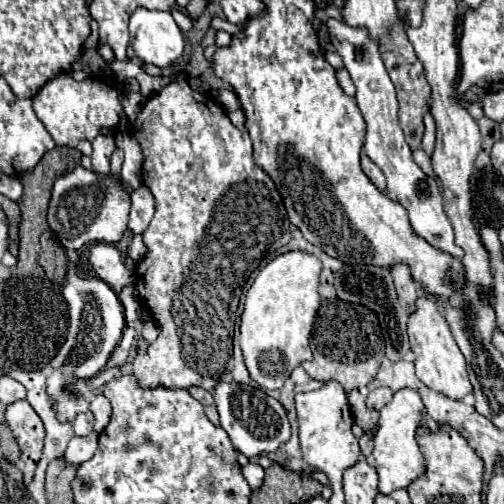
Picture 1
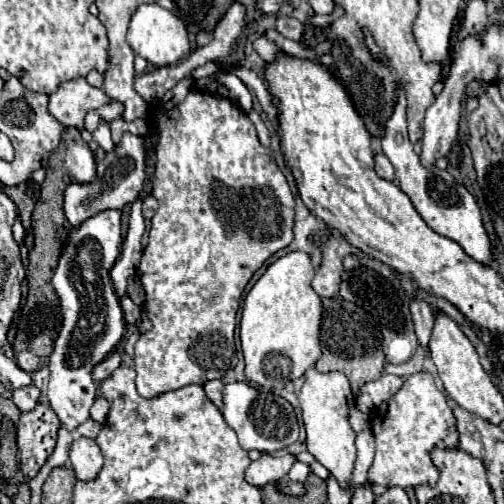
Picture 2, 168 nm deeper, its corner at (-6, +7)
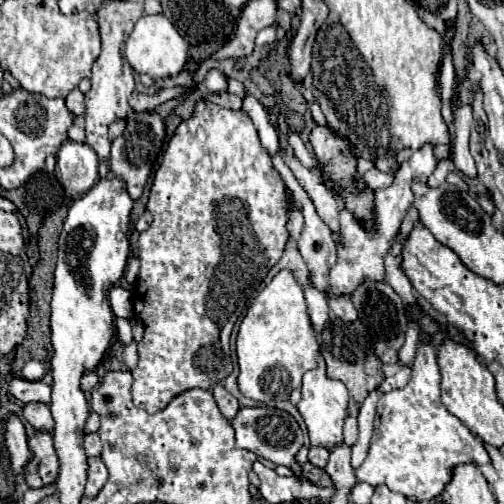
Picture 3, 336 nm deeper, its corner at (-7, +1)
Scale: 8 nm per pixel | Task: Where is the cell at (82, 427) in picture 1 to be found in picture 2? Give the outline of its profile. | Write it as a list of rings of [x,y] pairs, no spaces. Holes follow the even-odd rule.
[[[87,420],[87,422],[83,422],[79,428],[77,428],[77,434],[79,436],[85,436],[85,438],[95,438],[97,434],[99,434],[99,424],[95,424],[95,420]]]

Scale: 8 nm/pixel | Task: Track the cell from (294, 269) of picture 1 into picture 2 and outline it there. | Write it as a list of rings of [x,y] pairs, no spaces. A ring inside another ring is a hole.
[[[289,252],[277,258],[245,296],[239,332],[249,382],[257,382],[267,390],[283,388],[319,360],[321,298],[311,288],[313,274],[315,270],[305,252]]]

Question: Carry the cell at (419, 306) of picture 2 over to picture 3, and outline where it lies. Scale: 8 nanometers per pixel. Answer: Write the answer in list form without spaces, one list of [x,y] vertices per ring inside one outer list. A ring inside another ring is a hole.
[[[418,342],[416,358],[412,364],[412,378],[402,390],[392,390],[382,394],[376,406],[374,434],[370,442],[368,456],[360,470],[356,472],[356,482],[368,482],[372,486],[388,486],[394,492],[404,494],[408,500],[432,500],[444,490],[444,484],[450,480],[450,468],[456,464],[486,464],[490,462],[482,442],[440,402],[440,370],[436,364],[436,352],[432,342]]]

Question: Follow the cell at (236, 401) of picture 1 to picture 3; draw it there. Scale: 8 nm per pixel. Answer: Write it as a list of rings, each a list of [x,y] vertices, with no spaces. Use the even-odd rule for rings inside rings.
[[[256,406],[256,408],[240,408],[238,414],[232,420],[232,428],[236,432],[236,448],[244,448],[254,452],[258,458],[272,458],[274,464],[284,464],[294,470],[296,476],[300,476],[300,466],[294,462],[296,452],[302,448],[302,430],[298,422],[284,410],[268,408],[268,406]]]

